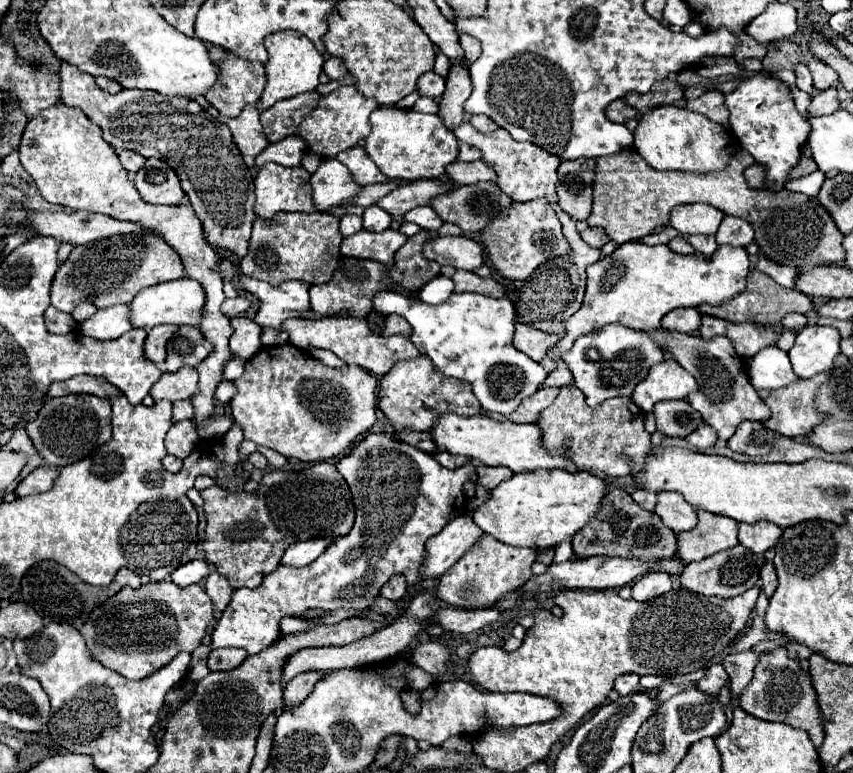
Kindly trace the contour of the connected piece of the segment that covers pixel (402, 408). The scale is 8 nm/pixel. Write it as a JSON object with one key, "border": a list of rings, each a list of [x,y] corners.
{"border":[[[418,355],[416,359],[398,361],[380,381],[378,393],[378,407],[388,417],[390,425],[394,427],[394,437],[406,431],[424,431],[430,433],[434,421],[442,413],[456,413],[456,415],[480,415],[482,407],[474,397],[470,385],[464,381],[454,381],[452,377],[442,377],[434,369],[434,363],[426,355]]]}

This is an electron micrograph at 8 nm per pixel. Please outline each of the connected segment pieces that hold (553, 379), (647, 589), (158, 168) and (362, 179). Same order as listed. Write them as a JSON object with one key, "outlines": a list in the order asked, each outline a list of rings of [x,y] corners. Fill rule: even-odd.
{"outlines":[[[[558,363],[556,369],[552,373],[548,373],[546,381],[544,381],[546,387],[564,387],[564,385],[572,385],[572,373],[570,369],[564,365],[564,363]]],[[[646,573],[632,585],[632,597],[636,601],[648,601],[660,597],[672,589],[668,573]]],[[[148,159],[136,173],[134,185],[140,197],[152,205],[180,205],[186,197],[178,175],[162,159]]],[[[358,145],[338,153],[336,159],[350,169],[350,173],[354,177],[354,183],[358,183],[360,187],[370,185],[370,183],[386,183],[386,181],[394,181],[394,185],[398,185],[398,187],[410,183],[410,181],[404,181],[404,179],[390,179],[390,177],[382,175],[380,169],[366,157],[366,151],[360,149]]]]}

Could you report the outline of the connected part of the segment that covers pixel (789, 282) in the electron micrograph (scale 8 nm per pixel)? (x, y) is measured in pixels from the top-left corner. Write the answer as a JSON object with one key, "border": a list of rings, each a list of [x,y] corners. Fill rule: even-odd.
{"border":[[[758,257],[758,263],[756,263],[756,269],[770,275],[778,285],[782,287],[788,287],[788,289],[794,289],[796,285],[796,279],[798,275],[802,273],[800,269],[794,269],[794,267],[786,267],[786,265],[778,265],[774,261],[770,261],[768,257]]]}

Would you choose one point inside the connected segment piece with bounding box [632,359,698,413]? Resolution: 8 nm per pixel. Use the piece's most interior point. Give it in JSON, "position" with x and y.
{"position":[667,380]}

